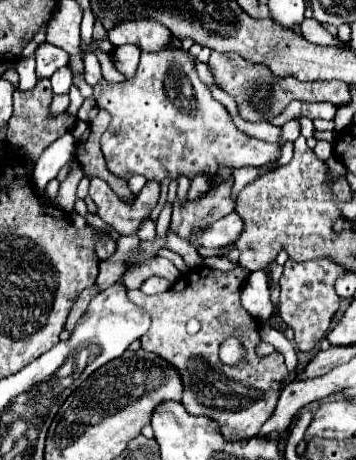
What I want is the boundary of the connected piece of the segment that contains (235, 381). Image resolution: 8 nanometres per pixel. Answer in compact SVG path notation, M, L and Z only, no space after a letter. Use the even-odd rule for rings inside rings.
M200 264L188 274L182 274L164 294L144 296L142 290L128 290L128 298L152 316L152 326L144 334L142 348L176 366L184 382L182 406L192 416L206 416L218 422L218 428L228 442L248 440L260 432L260 426L276 408L280 382L288 376L288 368L280 354L270 354L264 358L256 354L256 344L260 342L258 322L240 306L240 288L246 278L248 272L240 266L230 272L218 272L206 264ZM190 318L196 318L202 324L200 332L194 336L186 332ZM230 336L238 338L248 350L246 362L232 366L232 374L228 374L228 366L218 358L220 344Z

